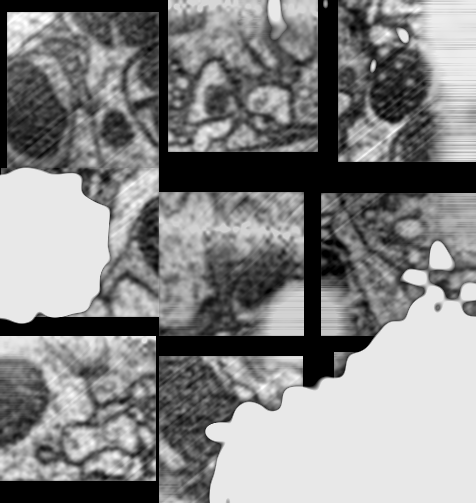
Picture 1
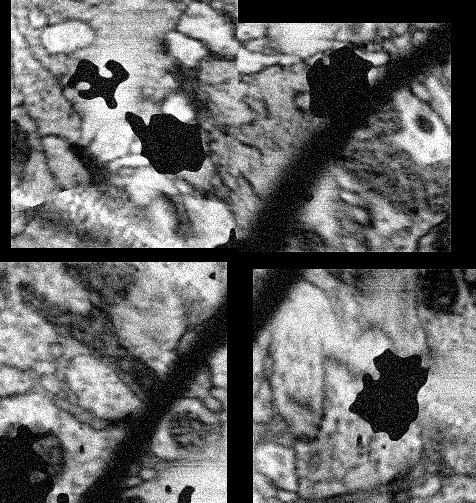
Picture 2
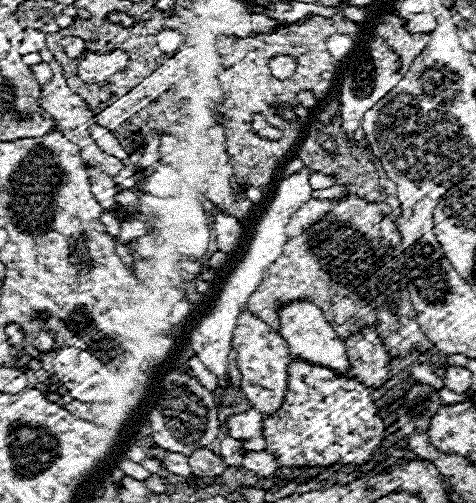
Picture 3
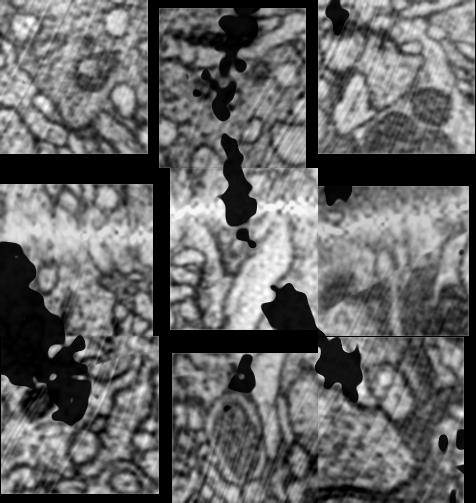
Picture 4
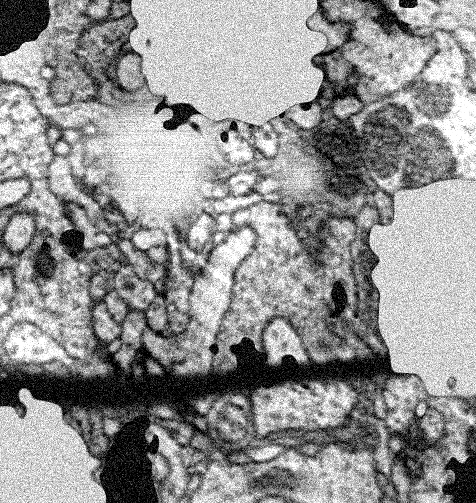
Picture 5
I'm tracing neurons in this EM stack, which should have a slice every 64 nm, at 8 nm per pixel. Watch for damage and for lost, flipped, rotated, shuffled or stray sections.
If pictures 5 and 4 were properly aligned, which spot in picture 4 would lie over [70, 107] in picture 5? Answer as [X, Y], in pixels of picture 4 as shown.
[61, 129]

